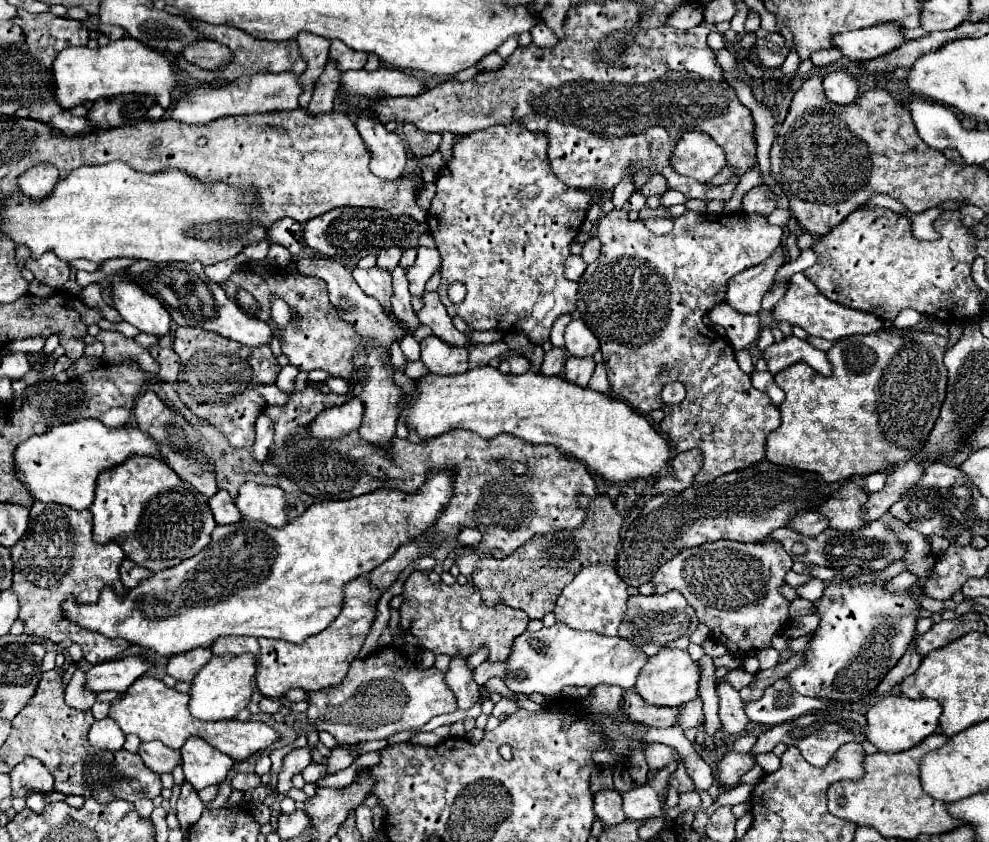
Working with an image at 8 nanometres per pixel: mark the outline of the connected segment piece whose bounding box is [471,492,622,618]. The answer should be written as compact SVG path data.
M580 492L578 506L586 512L586 520L580 524L580 528L538 534L504 560L496 560L491 555L481 558L471 577L472 582L482 590L484 602L488 606L502 602L524 610L530 618L542 618L546 612L554 610L558 594L562 592L564 584L576 576L576 572L590 564L612 562L617 558L622 516L614 508L614 502L606 494L598 494L590 500Z

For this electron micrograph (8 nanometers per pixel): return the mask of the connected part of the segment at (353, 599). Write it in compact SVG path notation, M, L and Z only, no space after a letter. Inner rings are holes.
M360 576L352 580L344 588L344 608L340 616L320 634L306 638L302 644L290 644L280 640L260 638L260 654L258 654L258 674L256 686L268 698L282 698L290 688L302 690L324 690L330 686L338 686L350 662L358 656L364 640L370 632L370 626L376 616L376 602L382 596L380 588L374 588L368 576Z

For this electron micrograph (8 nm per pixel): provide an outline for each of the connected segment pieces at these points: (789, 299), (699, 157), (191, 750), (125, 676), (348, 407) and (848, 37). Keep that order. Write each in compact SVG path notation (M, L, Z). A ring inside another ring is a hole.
M798 272L798 274L792 276L788 292L784 294L784 298L772 310L772 318L776 322L788 320L790 324L806 330L810 336L820 336L820 338L826 338L826 340L838 340L838 338L852 336L852 334L870 334L870 332L876 332L876 330L882 328L880 318L870 316L870 314L860 312L860 310L846 308L846 306L836 304L836 302L828 300L826 296L822 296L818 292L818 288L804 276L804 272Z
M692 130L678 140L670 162L678 174L704 184L726 166L726 154L706 132Z
M188 738L180 752L186 782L190 782L196 792L210 784L224 782L230 768L234 766L234 760L230 756L210 746L202 738Z
M128 656L112 662L102 662L86 672L86 686L94 692L126 692L128 686L134 684L134 680L138 680L142 674L146 674L148 668L152 668L152 664L154 662L146 656Z
M350 398L348 404L328 408L318 414L310 424L310 434L314 438L340 438L352 430L358 430L362 422L362 404L358 398Z
M896 24L870 26L864 30L850 30L832 36L832 46L850 60L870 60L888 54L904 42L904 36Z

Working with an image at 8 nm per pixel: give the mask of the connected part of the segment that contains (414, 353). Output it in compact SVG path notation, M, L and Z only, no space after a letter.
M404 336L400 340L400 348L404 352L404 356L414 362L414 360L420 360L420 348L418 348L418 342L414 340L414 336Z

